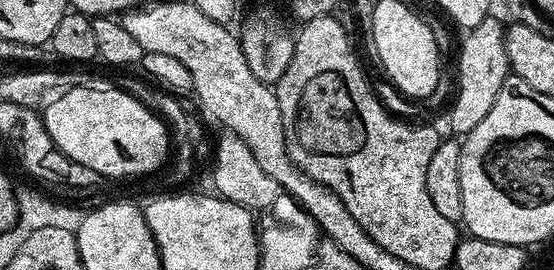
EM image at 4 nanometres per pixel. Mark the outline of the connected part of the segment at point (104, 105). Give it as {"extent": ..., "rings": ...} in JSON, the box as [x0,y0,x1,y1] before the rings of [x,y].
{"extent":[43,85,169,179],"rings":[[[86,85],[77,86],[62,100],[52,103],[50,112],[43,112],[44,127],[51,136],[54,148],[63,157],[77,164],[88,165],[103,179],[109,177],[143,177],[154,169],[162,170],[169,157],[169,134],[163,120],[156,115],[142,100],[138,101],[135,93],[112,87],[107,91],[93,91]]]}

